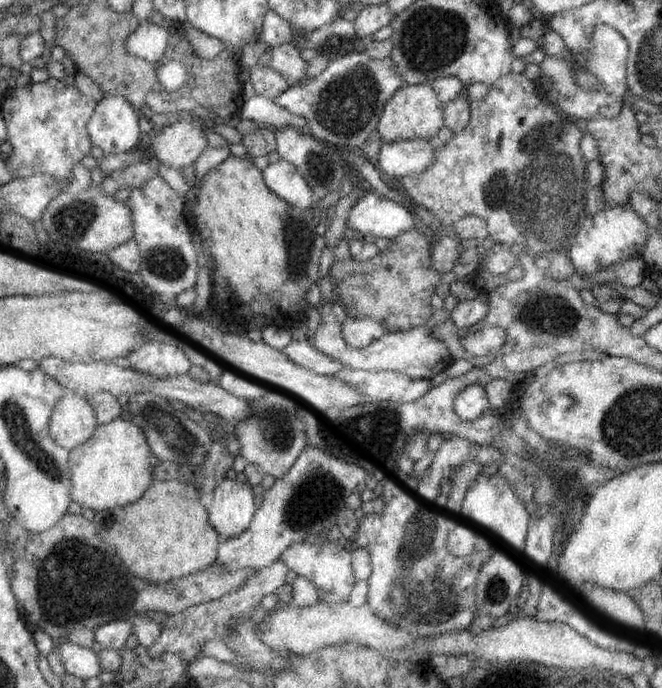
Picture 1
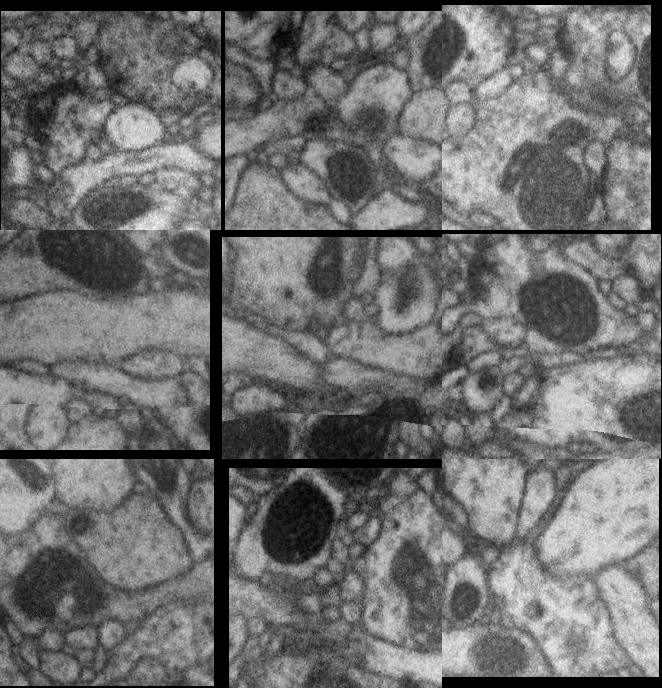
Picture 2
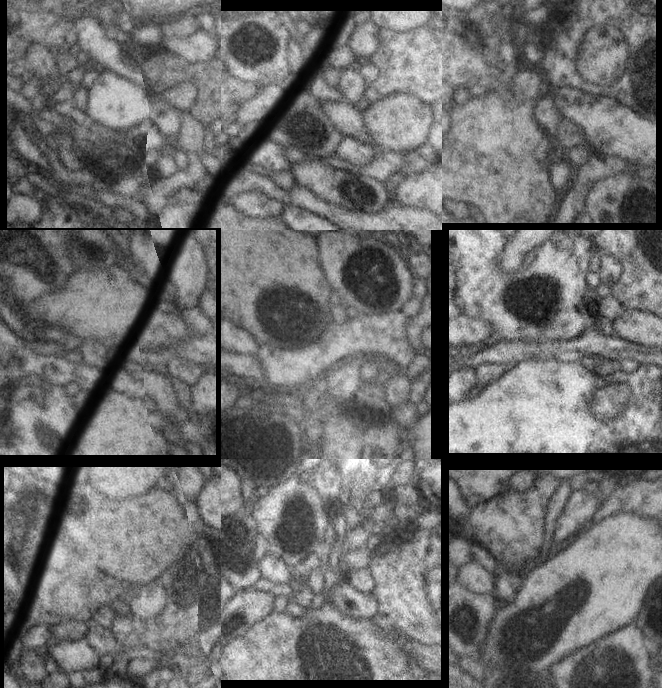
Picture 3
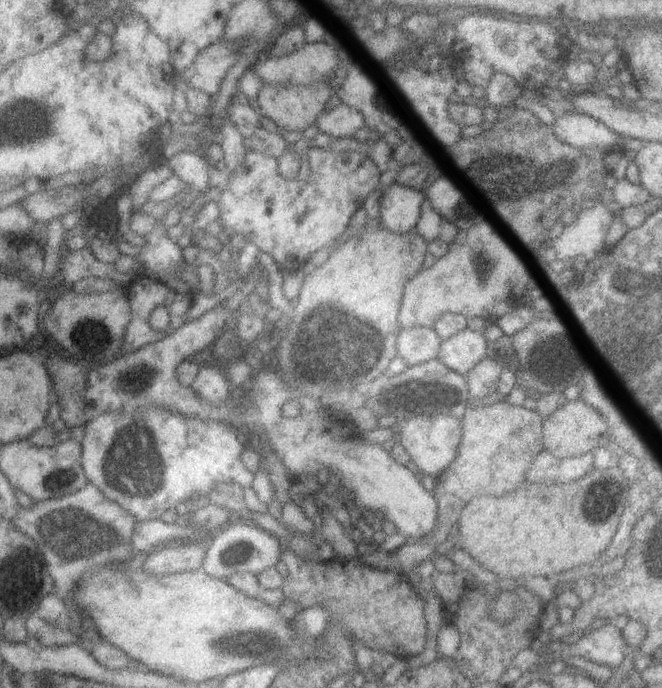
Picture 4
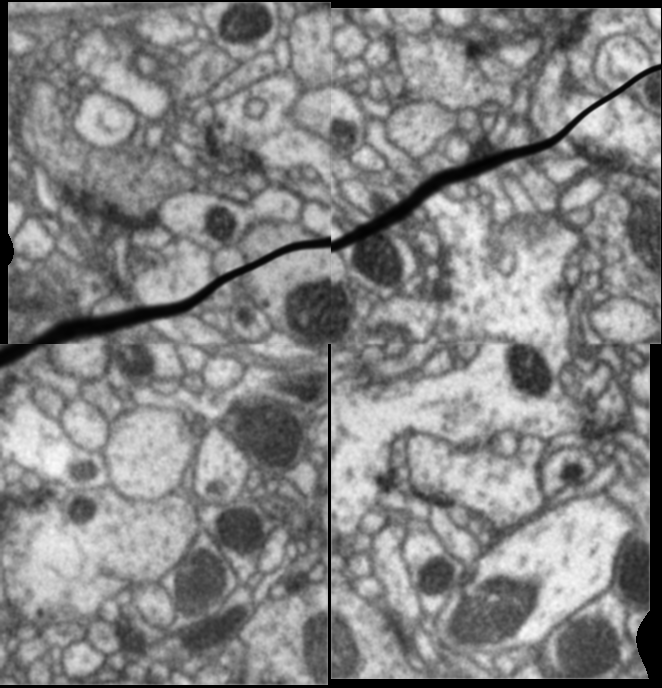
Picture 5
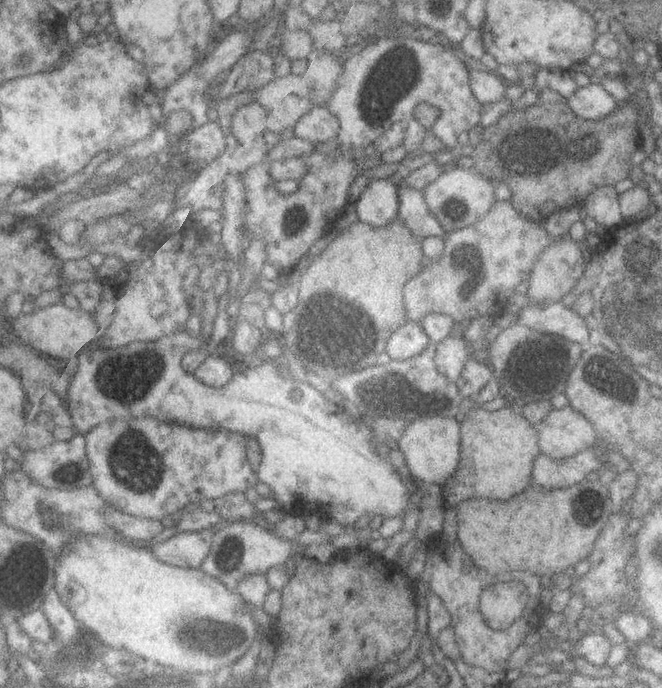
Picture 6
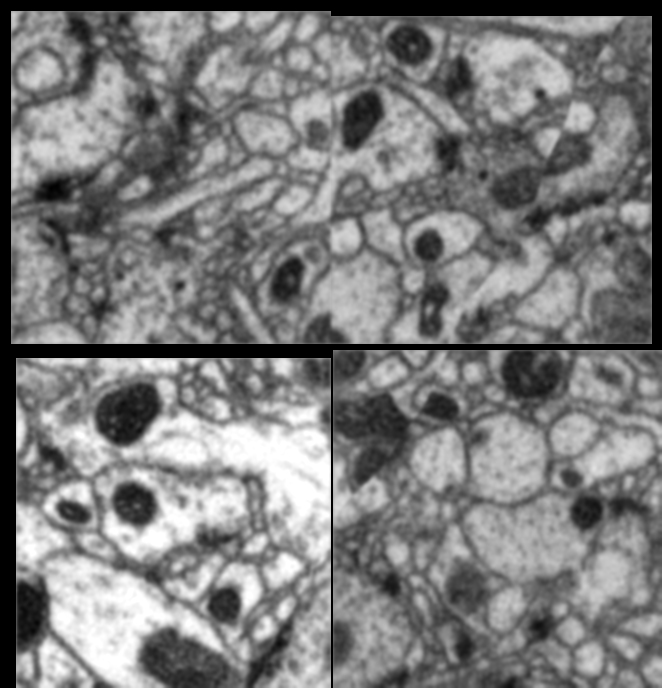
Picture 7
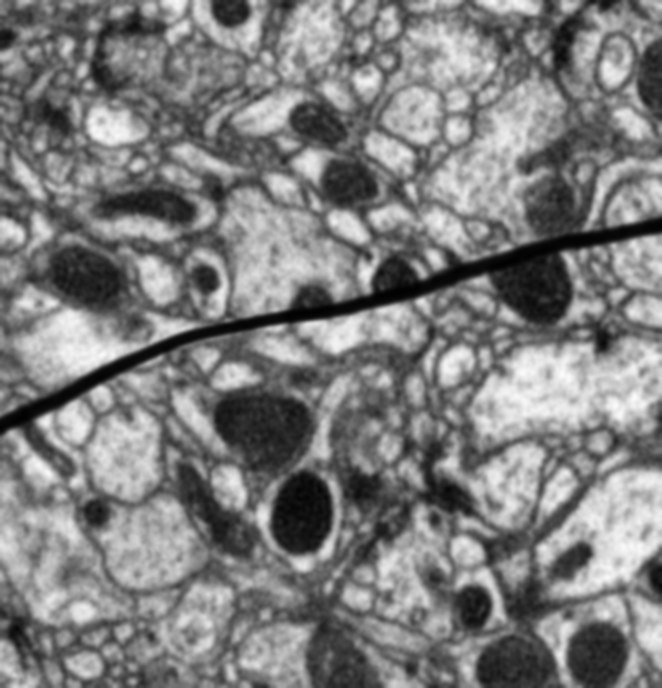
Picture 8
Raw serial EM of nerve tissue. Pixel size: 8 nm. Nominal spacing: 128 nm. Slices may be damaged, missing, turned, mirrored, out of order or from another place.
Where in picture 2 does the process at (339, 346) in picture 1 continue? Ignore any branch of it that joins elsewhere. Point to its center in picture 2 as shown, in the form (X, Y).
(424, 353)

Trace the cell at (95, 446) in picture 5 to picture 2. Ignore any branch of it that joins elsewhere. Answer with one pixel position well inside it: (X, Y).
(46, 425)

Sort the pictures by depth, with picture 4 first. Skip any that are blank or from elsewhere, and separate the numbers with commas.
4, 6, 7, 5, 3, 8, 2, 1

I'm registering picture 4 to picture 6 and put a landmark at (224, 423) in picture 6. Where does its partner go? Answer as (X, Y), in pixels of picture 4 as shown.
(221, 430)

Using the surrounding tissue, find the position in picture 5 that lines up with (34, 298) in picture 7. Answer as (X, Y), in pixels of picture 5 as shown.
(625, 273)

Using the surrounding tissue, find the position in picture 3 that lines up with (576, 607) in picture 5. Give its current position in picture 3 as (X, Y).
(595, 644)

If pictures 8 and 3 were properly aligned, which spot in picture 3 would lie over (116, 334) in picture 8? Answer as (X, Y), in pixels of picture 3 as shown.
(120, 308)

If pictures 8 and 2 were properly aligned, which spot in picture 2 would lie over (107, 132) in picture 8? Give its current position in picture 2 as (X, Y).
(120, 134)

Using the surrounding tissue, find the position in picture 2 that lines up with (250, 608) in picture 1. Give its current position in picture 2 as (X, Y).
(236, 629)

